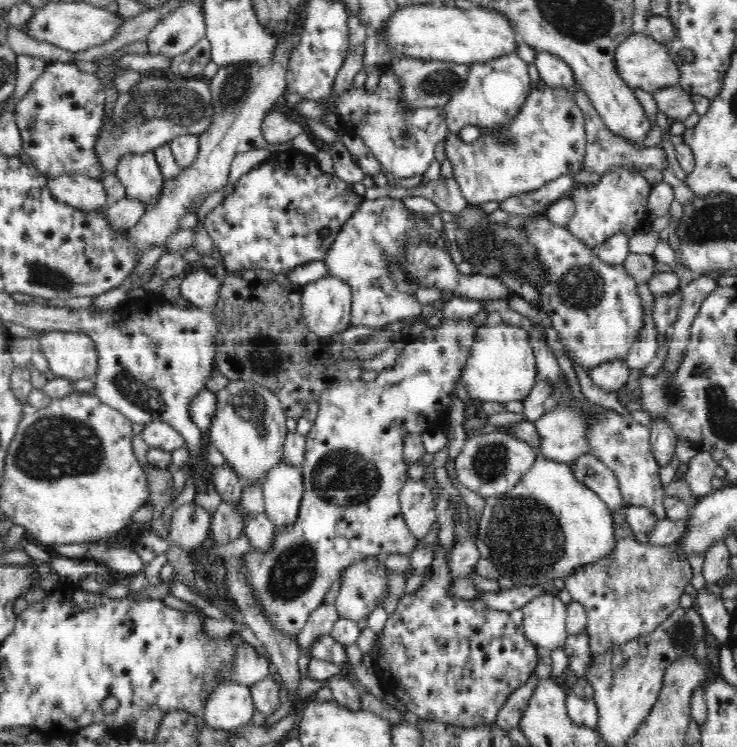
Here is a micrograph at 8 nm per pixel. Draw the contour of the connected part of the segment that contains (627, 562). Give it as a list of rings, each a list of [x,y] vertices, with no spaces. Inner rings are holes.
[[[626,523],[614,524],[614,537],[616,537],[616,546],[606,558],[586,564],[586,566],[578,568],[574,574],[564,578],[565,588],[572,595],[573,601],[578,602],[586,610],[587,627],[585,631],[589,636],[590,661],[598,654],[606,654],[620,644],[626,644],[629,640],[646,636],[652,632],[670,616],[671,612],[681,608],[680,600],[681,596],[685,594],[684,588],[692,580],[690,561],[684,559],[682,553],[678,553],[676,545],[661,547],[638,542],[634,537],[634,532]]]

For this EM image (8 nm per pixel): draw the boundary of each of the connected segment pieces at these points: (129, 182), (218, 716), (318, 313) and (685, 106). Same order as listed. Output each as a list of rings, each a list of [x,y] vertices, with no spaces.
[[[153,152],[124,155],[116,170],[116,176],[126,189],[126,197],[142,200],[148,210],[156,206],[164,178]]]
[[[222,682],[206,700],[202,719],[210,728],[234,730],[251,722],[254,710],[250,686]]]
[[[330,274],[306,284],[302,288],[301,303],[304,323],[322,343],[329,343],[334,334],[340,334],[351,327],[351,286],[345,280]]]
[[[679,84],[659,88],[653,93],[658,111],[661,110],[670,123],[684,122],[694,112],[694,101]]]

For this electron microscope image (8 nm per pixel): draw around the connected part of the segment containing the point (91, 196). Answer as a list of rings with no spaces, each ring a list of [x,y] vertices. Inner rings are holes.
[[[74,173],[49,177],[47,187],[52,196],[82,211],[106,207],[106,193],[102,181]]]

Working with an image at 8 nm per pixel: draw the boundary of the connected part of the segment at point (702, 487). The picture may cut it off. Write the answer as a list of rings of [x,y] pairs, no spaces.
[[[698,451],[687,464],[688,471],[684,480],[689,484],[695,500],[700,500],[714,491],[712,488],[712,478],[714,478],[717,463],[710,453]]]

